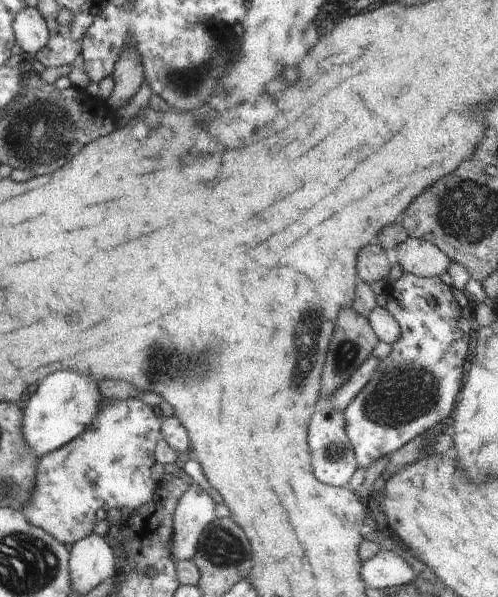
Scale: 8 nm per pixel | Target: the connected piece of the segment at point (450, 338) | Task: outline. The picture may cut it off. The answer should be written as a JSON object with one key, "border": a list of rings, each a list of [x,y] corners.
{"border":[[[404,273],[393,284],[387,284],[383,294],[386,296],[386,309],[399,324],[399,336],[391,344],[387,358],[379,360],[371,380],[343,411],[345,432],[355,460],[365,470],[375,460],[399,450],[411,438],[423,434],[439,422],[450,421],[468,365],[469,337],[457,326],[462,308],[453,298],[451,286],[443,283],[439,277],[427,278]]]}

